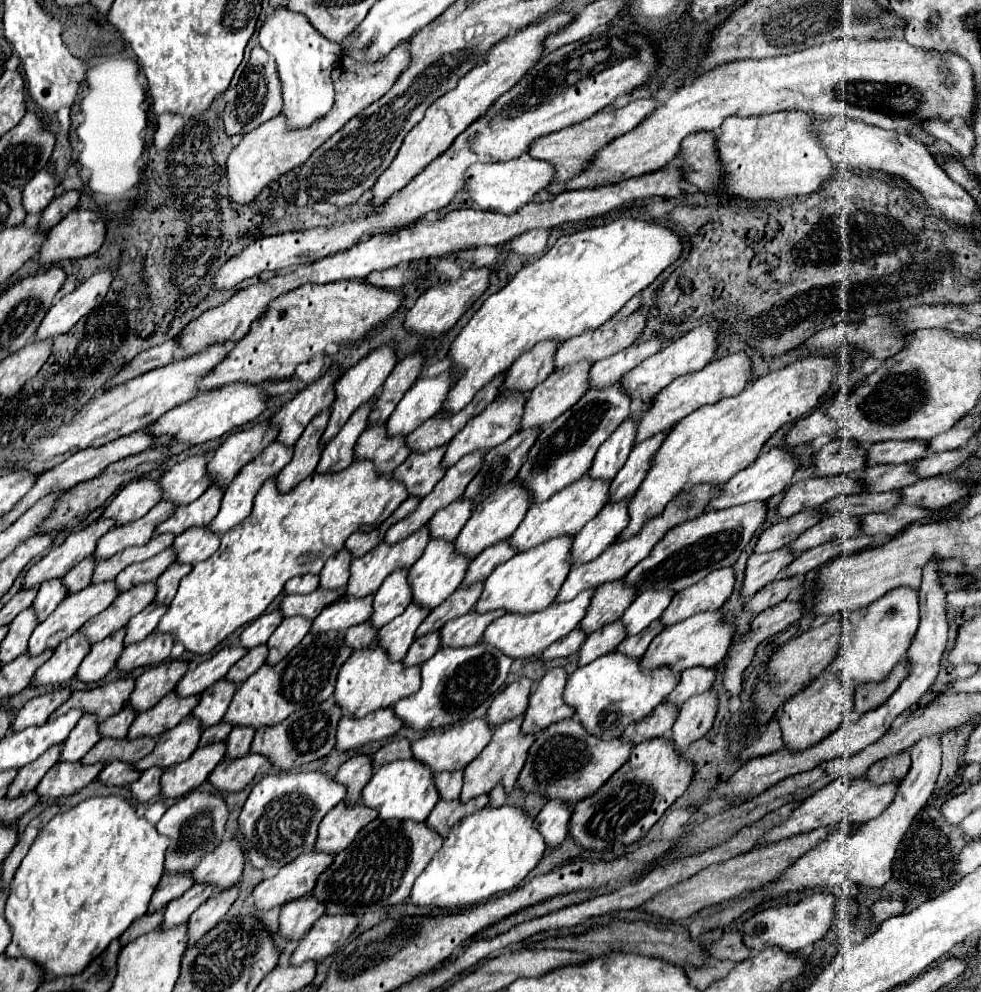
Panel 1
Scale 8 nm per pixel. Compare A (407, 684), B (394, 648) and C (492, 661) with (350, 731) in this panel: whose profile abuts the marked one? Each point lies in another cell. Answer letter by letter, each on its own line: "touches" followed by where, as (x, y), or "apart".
A: touches (367, 714)
B: apart
C: touches (396, 716)

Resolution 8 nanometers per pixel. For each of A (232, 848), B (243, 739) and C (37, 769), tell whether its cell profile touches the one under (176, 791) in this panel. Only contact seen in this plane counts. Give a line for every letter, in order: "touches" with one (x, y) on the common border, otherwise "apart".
A: apart
B: touches (224, 751)
C: apart

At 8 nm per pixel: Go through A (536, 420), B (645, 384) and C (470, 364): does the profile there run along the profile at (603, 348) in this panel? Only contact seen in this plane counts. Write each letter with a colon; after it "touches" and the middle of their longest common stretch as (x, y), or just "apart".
A: touches (573, 364)
B: apart
C: touches (585, 332)

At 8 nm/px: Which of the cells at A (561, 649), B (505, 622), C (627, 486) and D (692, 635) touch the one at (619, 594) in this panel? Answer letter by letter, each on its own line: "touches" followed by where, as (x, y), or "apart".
A: touches (582, 631)
B: touches (586, 609)
C: apart
D: apart

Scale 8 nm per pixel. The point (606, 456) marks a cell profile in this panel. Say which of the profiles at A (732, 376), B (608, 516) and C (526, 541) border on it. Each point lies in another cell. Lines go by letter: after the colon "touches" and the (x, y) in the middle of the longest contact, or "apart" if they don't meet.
A: touches (634, 431)
B: apart
C: touches (597, 479)

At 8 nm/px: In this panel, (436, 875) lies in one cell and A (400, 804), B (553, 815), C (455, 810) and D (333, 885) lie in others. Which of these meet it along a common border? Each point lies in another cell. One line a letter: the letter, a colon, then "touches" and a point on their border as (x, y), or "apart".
A: apart
B: touches (540, 834)
C: touches (462, 819)
D: touches (426, 867)

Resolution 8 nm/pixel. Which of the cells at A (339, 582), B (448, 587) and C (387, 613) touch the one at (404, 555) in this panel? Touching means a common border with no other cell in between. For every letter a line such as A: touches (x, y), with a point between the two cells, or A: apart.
A: touches (349, 572)
B: touches (420, 555)
C: touches (387, 576)

